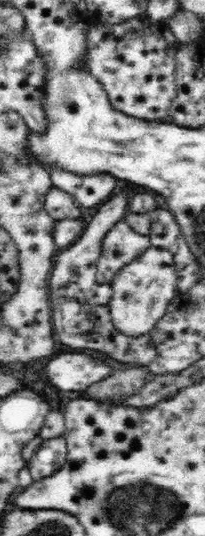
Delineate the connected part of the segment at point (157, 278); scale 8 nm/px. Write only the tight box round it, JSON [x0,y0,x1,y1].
[108,247,178,337]

